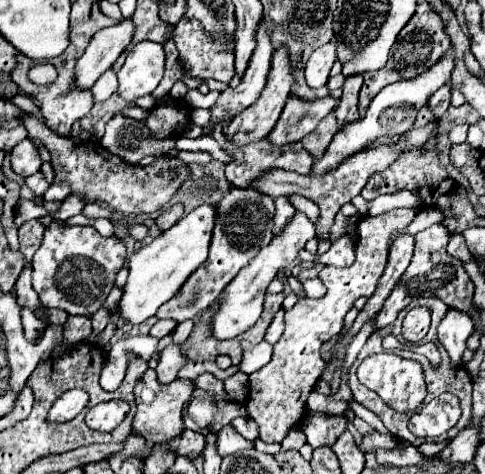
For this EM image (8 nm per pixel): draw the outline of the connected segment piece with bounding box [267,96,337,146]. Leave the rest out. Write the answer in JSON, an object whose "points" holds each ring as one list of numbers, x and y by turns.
{"points":[[325,96,321,100,315,102,301,102,299,98,289,98,281,118,277,120,275,128,269,132,269,142,273,142,275,146,285,146,289,142,299,142,307,134,314,131,329,114,333,112,337,106,337,100,331,96]]}

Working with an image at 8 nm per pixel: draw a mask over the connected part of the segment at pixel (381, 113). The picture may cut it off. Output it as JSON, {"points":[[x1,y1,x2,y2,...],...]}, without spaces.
{"points":[[449,50,445,58,441,58,441,62,437,62,433,68,429,68,427,72,419,74,417,78,409,80,409,82,397,82,397,84,391,84,391,86,385,86,371,102,371,106,367,108,367,114,365,118,357,120,357,122,351,122,347,124,343,130,339,130,335,134,335,138,331,140,325,156,313,164,311,168,311,174,323,174,323,172,329,172,333,168,337,168,345,158,361,152,367,144,371,144,373,140,381,138,381,136,393,136,393,134,401,134,405,130,409,130,415,122,415,116,419,112,419,108,431,98,431,94,435,90,439,90,443,84,449,82,449,76,451,76,451,70,453,70,453,52]]}

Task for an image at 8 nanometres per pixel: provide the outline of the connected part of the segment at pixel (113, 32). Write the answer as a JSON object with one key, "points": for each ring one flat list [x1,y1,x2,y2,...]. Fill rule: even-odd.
{"points":[[123,20,117,26,99,30,85,54,79,58,75,68,75,88,77,90,91,90,93,84,99,80,99,76,113,66,113,62,119,58,119,54,127,48,133,36,133,22]]}

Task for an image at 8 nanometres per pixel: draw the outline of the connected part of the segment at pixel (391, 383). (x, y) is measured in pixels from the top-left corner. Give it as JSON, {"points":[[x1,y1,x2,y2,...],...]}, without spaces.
{"points":[[373,354,371,358,365,358,357,370,357,376,359,376,359,382,363,386,367,386,369,390,377,392,377,388,379,388,381,392,377,392,377,394,389,406,393,406,395,410,401,410,401,412,417,410,427,394,421,366,413,360,403,360,403,358,397,358,393,354]]}

